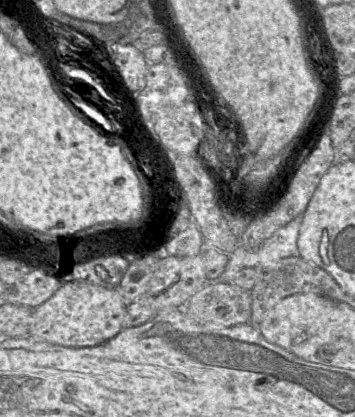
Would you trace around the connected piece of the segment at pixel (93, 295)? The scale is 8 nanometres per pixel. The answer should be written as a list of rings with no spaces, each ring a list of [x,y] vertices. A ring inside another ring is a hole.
[[[85,282],[63,285],[32,311],[30,336],[63,347],[94,347],[114,338],[125,328],[126,306],[115,289]]]

